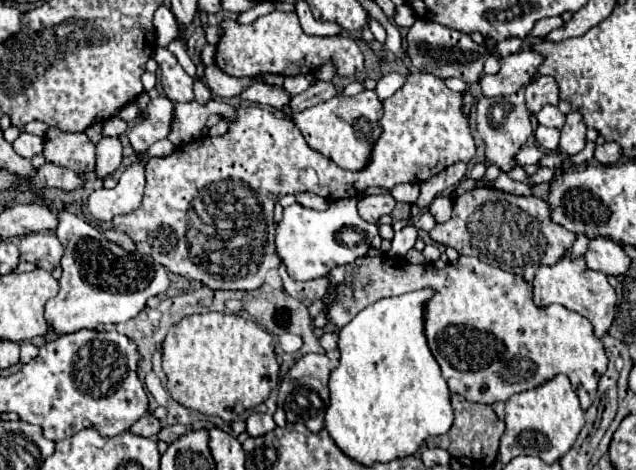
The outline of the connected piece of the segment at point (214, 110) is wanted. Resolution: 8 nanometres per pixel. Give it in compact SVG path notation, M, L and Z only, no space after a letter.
M211 97L211 101L207 103L199 103L199 101L175 103L175 121L169 133L169 141L173 141L179 147L199 139L199 133L211 115L221 115L231 119L235 117L235 111L219 97Z

